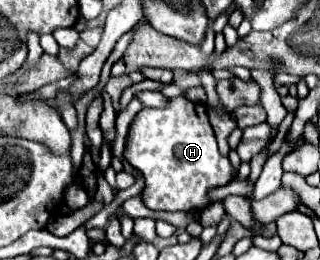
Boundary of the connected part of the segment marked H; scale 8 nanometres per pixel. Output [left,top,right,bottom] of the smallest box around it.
[125,97,235,213]

